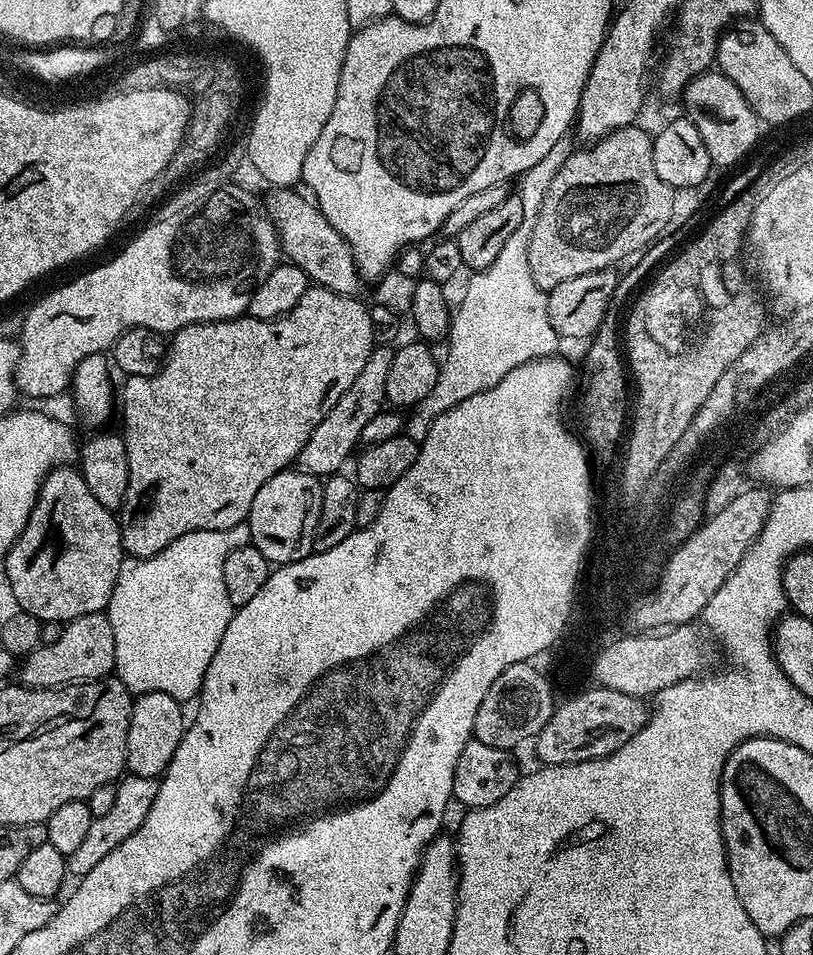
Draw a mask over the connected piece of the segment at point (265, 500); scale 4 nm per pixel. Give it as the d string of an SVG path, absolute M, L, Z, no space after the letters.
M289 466L283 472L274 474L270 482L262 482L262 490L254 494L254 503L250 506L246 521L250 530L250 543L267 558L269 565L298 562L313 553L318 514L322 514L321 477Z

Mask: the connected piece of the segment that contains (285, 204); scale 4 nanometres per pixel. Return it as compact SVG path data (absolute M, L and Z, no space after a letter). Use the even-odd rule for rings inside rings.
M278 188L269 191L266 207L276 233L280 235L283 255L294 266L307 274L313 285L329 288L343 296L356 296L359 293L362 277L356 269L352 257L352 247L345 242L338 230L326 222L319 208L311 199L302 197L292 188Z

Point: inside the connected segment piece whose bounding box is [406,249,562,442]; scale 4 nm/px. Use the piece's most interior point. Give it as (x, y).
(503, 323)

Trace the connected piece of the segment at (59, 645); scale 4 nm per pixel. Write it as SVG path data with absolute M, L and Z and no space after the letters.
M104 612L86 614L64 624L58 642L41 644L29 656L23 657L18 668L19 683L26 688L63 688L89 680L103 680L115 669L114 632Z

